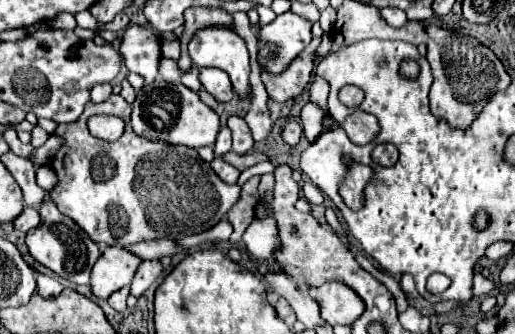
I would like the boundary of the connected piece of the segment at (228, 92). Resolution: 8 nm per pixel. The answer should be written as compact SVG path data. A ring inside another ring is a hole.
M200 69L200 83L202 87L220 103L230 101L234 97L234 89L230 85L230 79L222 69Z

